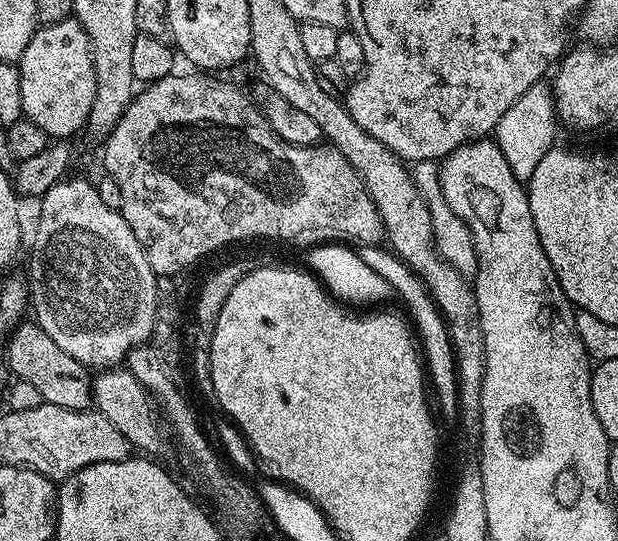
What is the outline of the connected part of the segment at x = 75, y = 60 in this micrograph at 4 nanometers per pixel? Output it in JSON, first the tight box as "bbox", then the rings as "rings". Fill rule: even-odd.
{"bbox":[19,17,96,141],"rings":[[[69,17],[58,21],[57,23],[46,23],[37,26],[34,37],[30,37],[30,45],[26,45],[26,53],[22,53],[19,64],[20,76],[22,77],[22,109],[24,110],[24,118],[34,121],[34,125],[38,125],[38,129],[42,129],[53,140],[64,141],[75,133],[79,127],[83,128],[88,121],[88,114],[94,105],[94,97],[96,96],[96,78],[94,77],[94,61],[92,60],[92,46],[88,40],[86,29],[82,29],[82,25],[74,17]]]}

